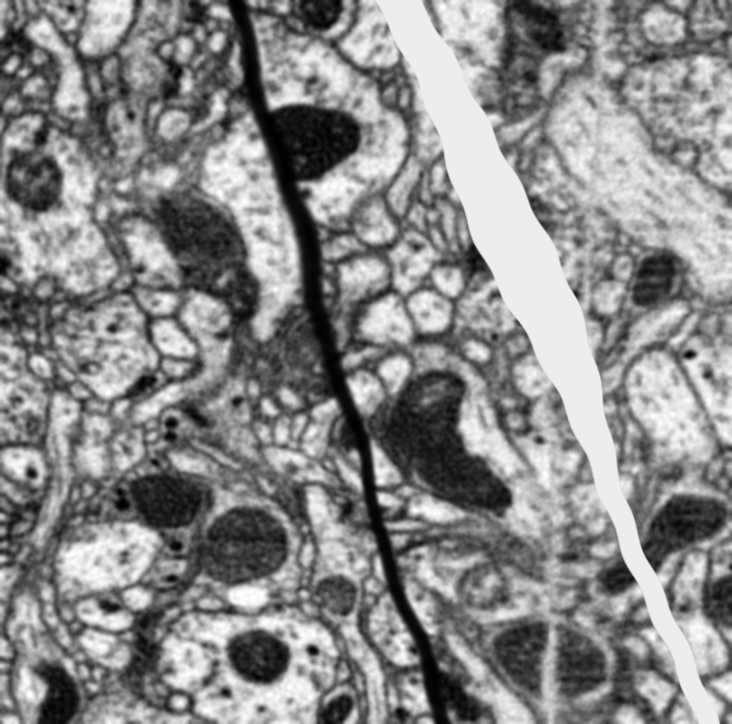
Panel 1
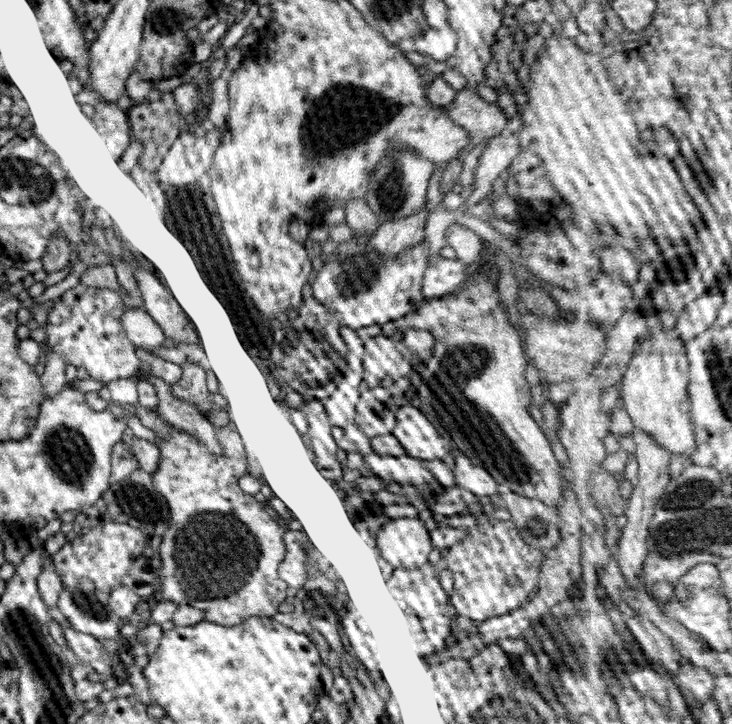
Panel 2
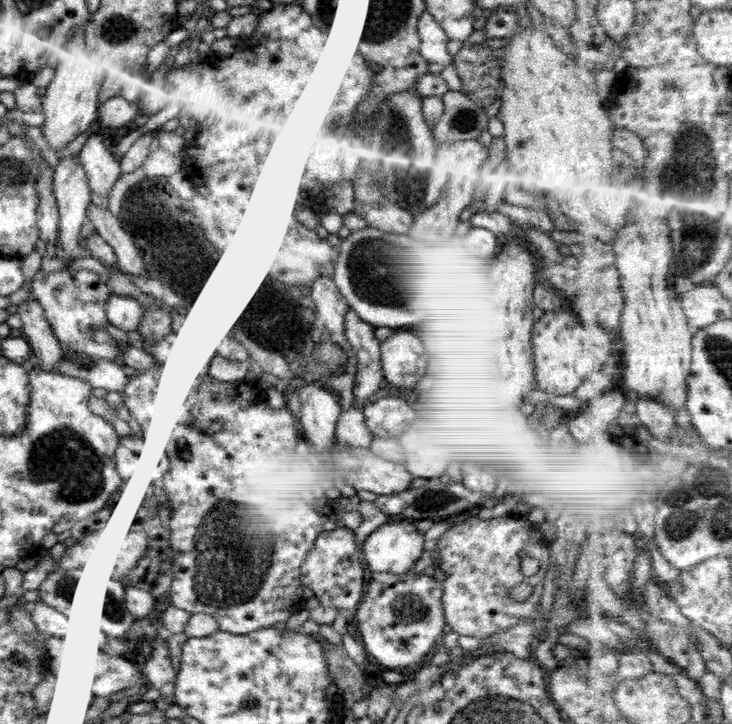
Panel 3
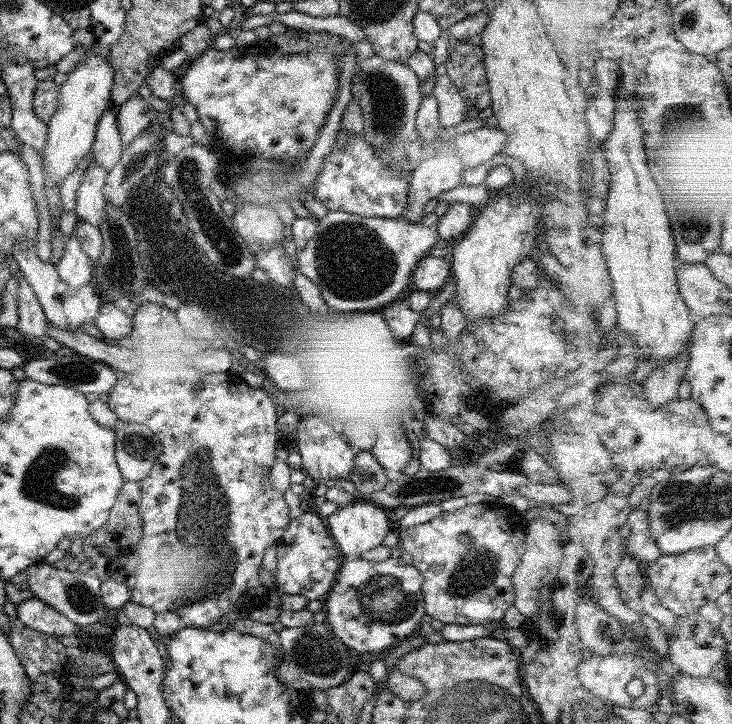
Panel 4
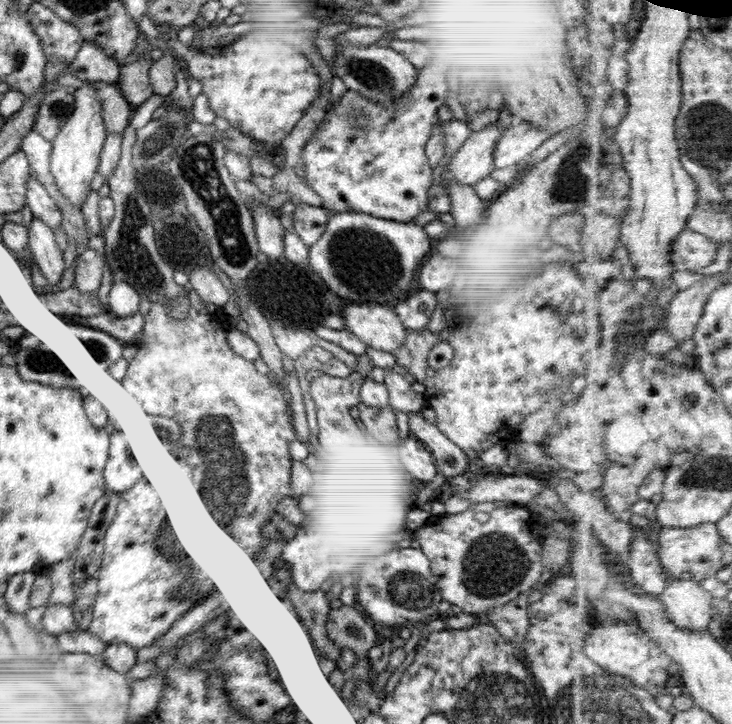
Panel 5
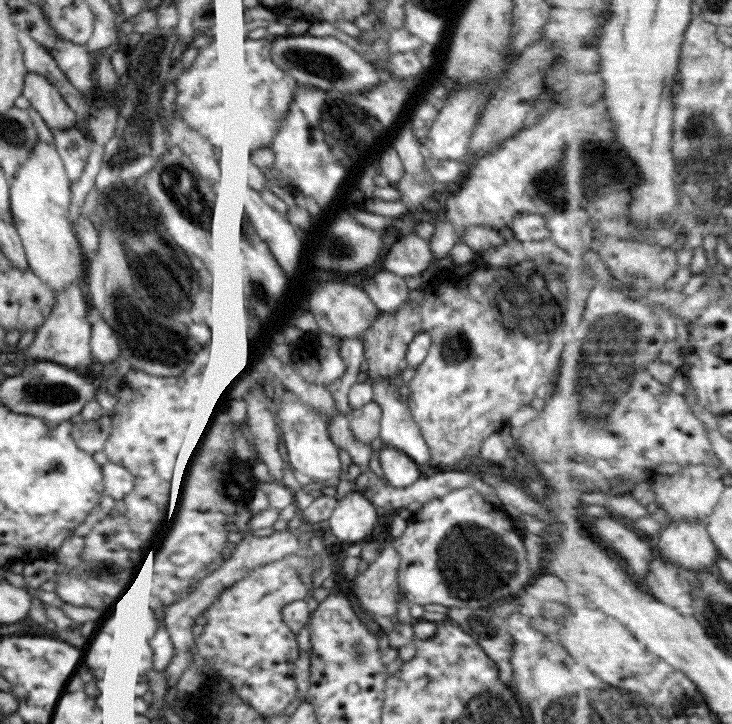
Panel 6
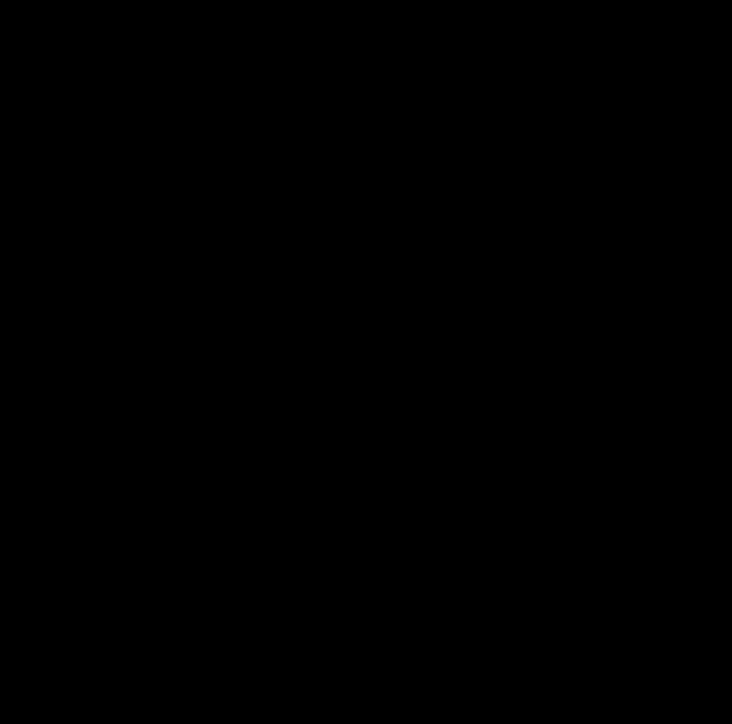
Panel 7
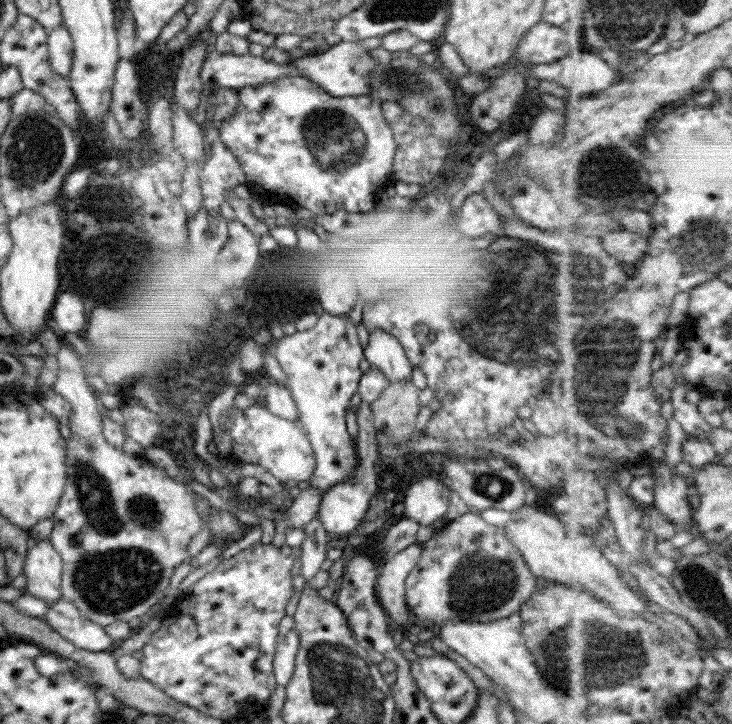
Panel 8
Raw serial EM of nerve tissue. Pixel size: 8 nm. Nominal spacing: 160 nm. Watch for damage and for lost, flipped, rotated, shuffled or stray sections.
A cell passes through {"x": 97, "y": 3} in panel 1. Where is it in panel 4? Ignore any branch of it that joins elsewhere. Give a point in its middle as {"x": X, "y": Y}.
{"x": 70, "y": 134}

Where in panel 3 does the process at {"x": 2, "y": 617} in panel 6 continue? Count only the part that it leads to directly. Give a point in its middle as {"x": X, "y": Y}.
{"x": 45, "y": 619}

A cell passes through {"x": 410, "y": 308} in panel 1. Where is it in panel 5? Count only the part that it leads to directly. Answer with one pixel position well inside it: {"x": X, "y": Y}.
{"x": 436, "y": 275}

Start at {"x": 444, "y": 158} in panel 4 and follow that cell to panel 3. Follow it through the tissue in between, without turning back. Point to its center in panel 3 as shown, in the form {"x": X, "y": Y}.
{"x": 438, "y": 223}

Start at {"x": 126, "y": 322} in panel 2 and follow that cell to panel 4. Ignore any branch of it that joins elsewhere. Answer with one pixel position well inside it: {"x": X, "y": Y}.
{"x": 112, "y": 322}

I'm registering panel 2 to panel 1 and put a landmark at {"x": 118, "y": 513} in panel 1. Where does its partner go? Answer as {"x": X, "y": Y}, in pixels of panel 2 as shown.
{"x": 108, "y": 519}

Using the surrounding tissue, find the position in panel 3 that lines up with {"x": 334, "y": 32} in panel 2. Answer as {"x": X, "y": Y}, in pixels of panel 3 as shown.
{"x": 295, "y": 39}

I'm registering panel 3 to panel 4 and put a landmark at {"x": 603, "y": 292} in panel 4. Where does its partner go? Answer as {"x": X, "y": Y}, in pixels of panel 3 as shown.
{"x": 609, "y": 299}

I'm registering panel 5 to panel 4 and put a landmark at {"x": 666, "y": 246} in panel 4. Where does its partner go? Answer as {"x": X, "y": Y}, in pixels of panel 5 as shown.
{"x": 677, "y": 224}

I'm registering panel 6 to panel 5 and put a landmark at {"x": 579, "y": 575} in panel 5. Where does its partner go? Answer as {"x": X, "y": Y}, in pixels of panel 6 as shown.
{"x": 573, "y": 582}

